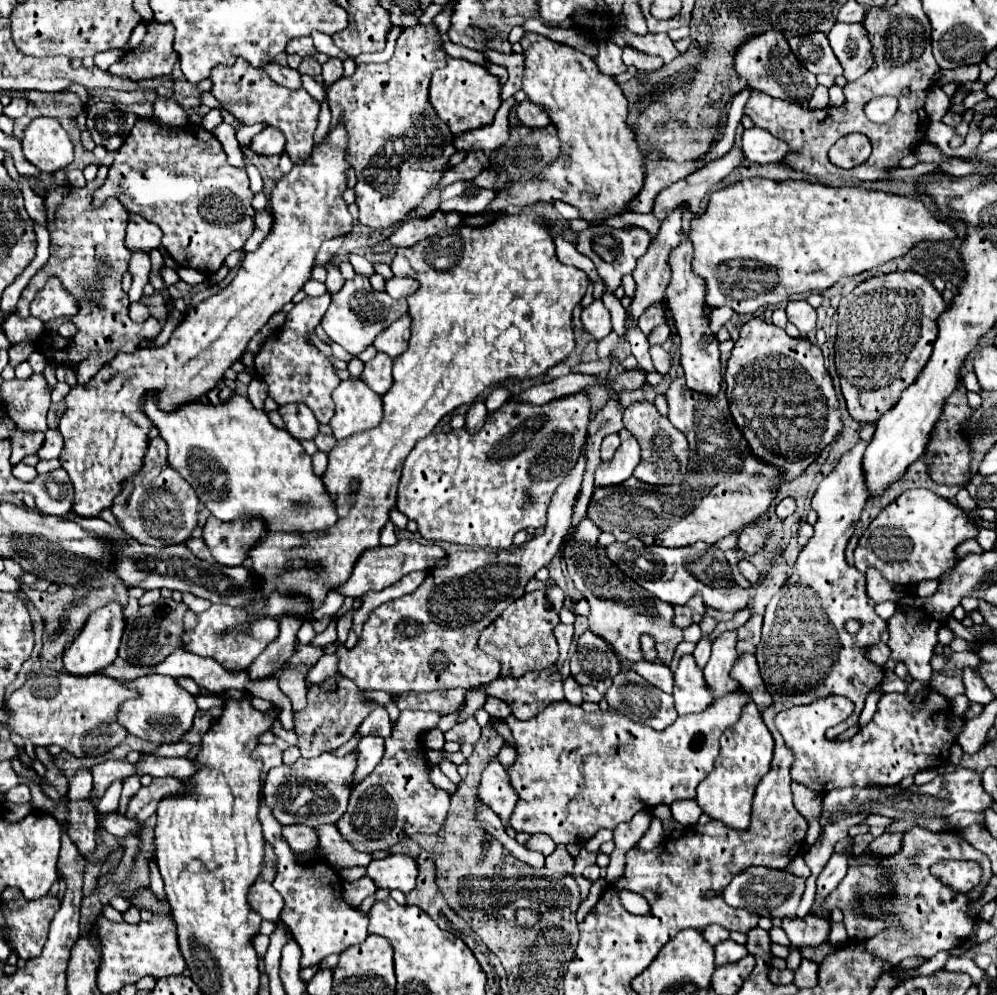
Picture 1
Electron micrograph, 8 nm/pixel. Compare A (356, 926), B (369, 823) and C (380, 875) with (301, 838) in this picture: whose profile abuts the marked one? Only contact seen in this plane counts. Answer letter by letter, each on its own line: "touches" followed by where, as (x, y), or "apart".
A: touches (286, 840)
B: apart
C: apart

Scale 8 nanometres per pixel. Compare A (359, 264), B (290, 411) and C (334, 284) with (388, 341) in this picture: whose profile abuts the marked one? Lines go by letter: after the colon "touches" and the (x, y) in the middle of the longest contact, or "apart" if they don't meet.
A: apart
B: apart
C: apart

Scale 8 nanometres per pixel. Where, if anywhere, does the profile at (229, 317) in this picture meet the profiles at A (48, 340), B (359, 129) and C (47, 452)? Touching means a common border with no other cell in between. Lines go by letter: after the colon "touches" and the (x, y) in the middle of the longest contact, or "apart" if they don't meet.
A: touches (105, 364)
B: touches (345, 143)
C: touches (63, 441)

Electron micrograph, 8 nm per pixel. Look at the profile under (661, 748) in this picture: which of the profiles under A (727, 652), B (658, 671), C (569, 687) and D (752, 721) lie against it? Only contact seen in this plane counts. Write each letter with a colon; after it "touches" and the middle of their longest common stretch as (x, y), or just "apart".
A: touches (726, 694)
B: apart
C: touches (571, 703)
D: touches (719, 747)

